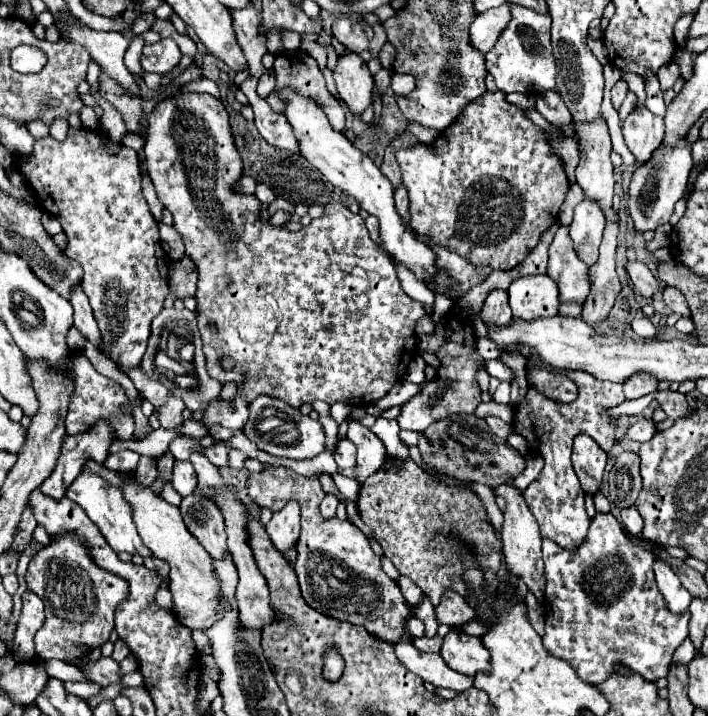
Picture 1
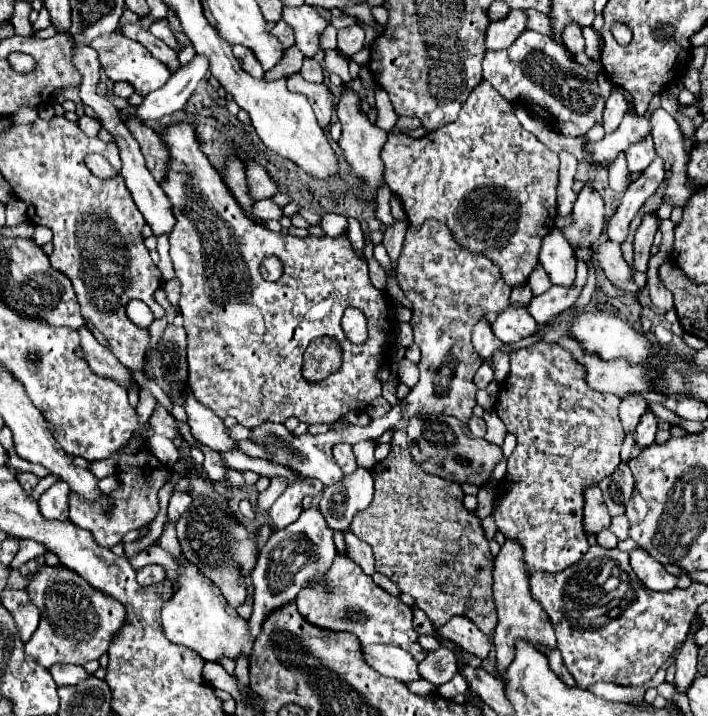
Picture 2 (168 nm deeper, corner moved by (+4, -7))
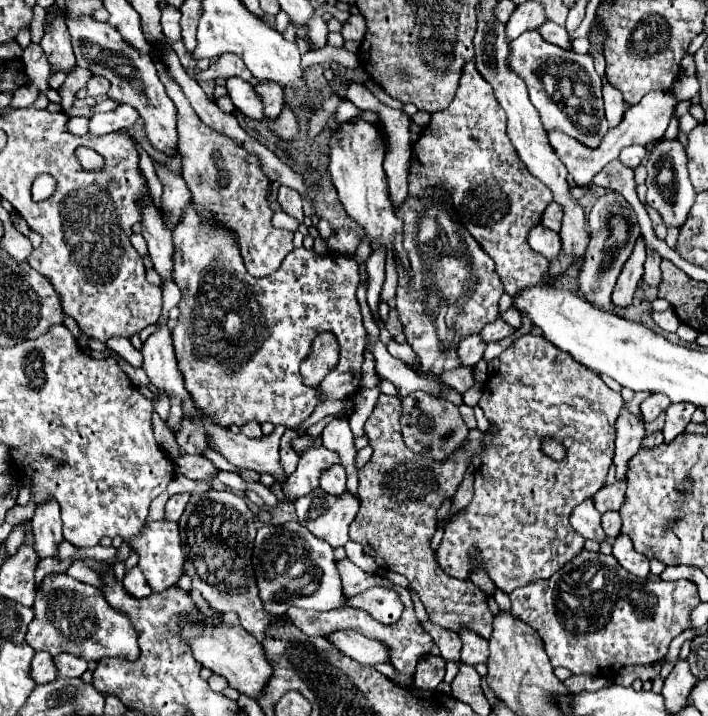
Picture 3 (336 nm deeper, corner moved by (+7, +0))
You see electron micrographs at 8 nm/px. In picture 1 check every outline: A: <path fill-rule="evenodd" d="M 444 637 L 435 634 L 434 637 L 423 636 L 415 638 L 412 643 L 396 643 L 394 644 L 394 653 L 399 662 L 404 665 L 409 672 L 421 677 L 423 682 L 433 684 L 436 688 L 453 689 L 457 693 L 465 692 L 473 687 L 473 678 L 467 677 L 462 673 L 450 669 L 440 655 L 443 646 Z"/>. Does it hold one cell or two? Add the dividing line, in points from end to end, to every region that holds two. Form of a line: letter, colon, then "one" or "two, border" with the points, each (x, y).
A: two, border (412, 642), (421, 652), (436, 652), (439, 654)

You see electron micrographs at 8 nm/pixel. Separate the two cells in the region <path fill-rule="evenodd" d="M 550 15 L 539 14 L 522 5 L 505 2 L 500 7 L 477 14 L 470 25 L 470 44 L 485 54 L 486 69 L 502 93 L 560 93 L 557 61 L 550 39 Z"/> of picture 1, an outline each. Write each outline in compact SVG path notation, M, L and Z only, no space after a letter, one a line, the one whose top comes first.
M505 2L500 7L477 14L470 25L470 44L474 49L486 54L493 49L502 35L502 30L509 24L511 18L510 3Z
M510 3L509 24L493 49L485 54L486 69L502 93L533 93L543 95L548 91L560 93L557 84L557 61L553 56L550 39L550 15L539 14L522 5Z

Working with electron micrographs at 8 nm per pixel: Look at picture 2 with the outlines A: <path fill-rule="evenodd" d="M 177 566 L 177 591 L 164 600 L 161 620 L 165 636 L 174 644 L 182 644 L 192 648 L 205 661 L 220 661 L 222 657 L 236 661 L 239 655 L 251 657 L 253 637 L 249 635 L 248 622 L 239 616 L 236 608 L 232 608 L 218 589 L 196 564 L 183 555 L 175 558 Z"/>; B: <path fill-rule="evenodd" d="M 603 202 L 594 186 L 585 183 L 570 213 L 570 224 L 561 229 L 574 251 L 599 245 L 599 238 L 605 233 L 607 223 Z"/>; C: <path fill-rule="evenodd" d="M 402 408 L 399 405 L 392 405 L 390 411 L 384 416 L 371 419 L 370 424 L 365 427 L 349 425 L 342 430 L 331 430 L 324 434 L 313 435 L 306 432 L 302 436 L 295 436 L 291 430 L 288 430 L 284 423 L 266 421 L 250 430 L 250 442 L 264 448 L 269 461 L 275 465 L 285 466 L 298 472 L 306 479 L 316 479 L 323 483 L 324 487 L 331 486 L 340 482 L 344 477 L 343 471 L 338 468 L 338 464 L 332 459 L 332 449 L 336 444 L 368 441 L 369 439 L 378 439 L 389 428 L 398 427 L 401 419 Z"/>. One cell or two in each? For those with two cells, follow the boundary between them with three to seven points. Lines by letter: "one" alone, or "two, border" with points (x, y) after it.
A: one
B: one
C: one

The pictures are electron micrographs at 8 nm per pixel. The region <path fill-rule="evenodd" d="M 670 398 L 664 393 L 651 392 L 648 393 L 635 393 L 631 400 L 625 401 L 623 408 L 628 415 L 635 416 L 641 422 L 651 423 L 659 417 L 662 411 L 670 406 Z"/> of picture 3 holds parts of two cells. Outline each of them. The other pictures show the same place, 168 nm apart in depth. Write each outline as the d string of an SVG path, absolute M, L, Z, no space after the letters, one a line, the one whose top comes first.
M635 393L631 400L625 401L623 408L628 415L635 416L635 418L641 422L645 422L641 412L641 403L648 398L648 393Z
M651 392L650 396L641 403L641 412L645 423L651 423L659 417L662 411L670 406L670 398L664 393Z

